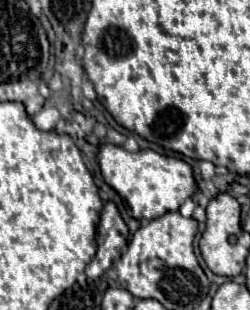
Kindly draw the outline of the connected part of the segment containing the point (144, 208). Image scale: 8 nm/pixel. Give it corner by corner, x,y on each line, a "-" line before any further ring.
103,145
99,149
99,165
105,181
129,203
131,215
135,219
157,219
169,211
177,211
185,199
189,199
195,191
193,169
189,163
177,157
159,155
153,149
143,149
137,153
125,151
117,145

